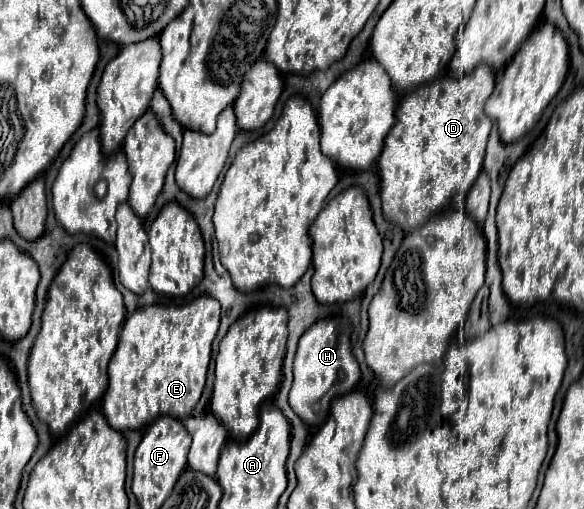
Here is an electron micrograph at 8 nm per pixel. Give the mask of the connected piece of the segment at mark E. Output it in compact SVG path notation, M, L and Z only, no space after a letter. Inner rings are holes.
M208 294L198 296L196 300L180 308L152 304L128 316L118 340L118 348L108 368L110 384L104 396L104 416L108 424L118 432L128 432L144 428L146 424L150 424L150 420L156 420L158 416L174 416L176 420L190 418L194 414L194 408L200 400L206 382L212 340L216 338L218 324L220 324L220 302Z

